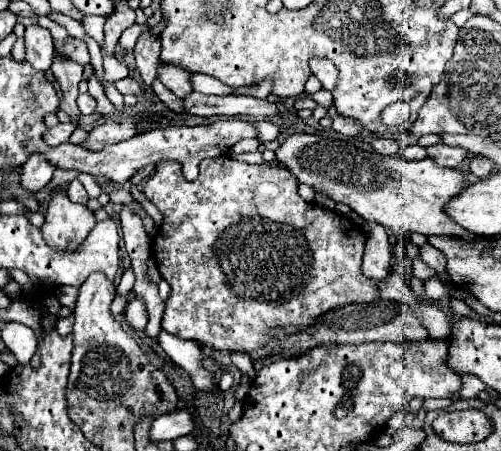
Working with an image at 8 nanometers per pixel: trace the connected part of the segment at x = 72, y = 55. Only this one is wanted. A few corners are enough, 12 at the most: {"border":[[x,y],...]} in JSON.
{"border":[[39,18],[53,32],[55,54],[89,64],[87,44],[61,24]]}

